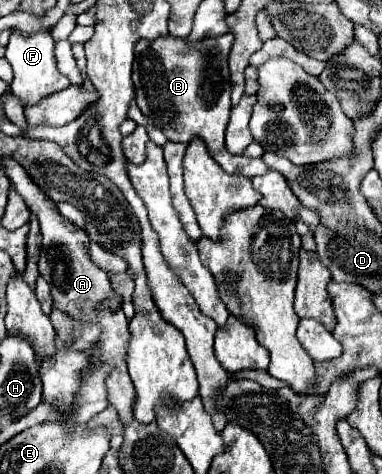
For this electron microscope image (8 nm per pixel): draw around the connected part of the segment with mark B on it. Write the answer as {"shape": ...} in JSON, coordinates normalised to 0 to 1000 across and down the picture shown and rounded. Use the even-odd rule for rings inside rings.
{"shape":[[[579,72],[558,80],[531,80],[521,89],[490,89],[490,80],[416,76],[406,84],[369,84],[353,97],[353,139],[348,139],[348,177],[359,194],[359,219],[369,236],[432,278],[453,300],[495,300],[500,291],[531,291],[542,316],[579,321],[589,316],[589,270],[605,236],[605,169],[599,169],[599,105],[615,76]]]}

